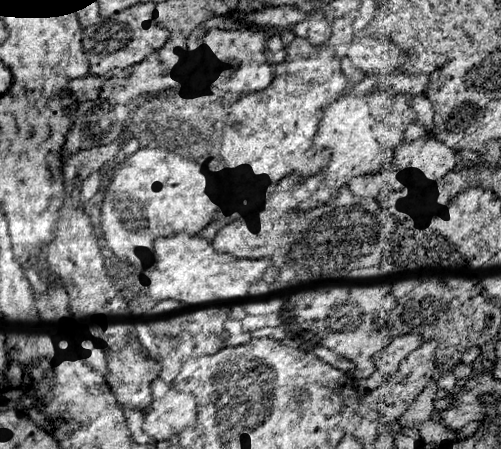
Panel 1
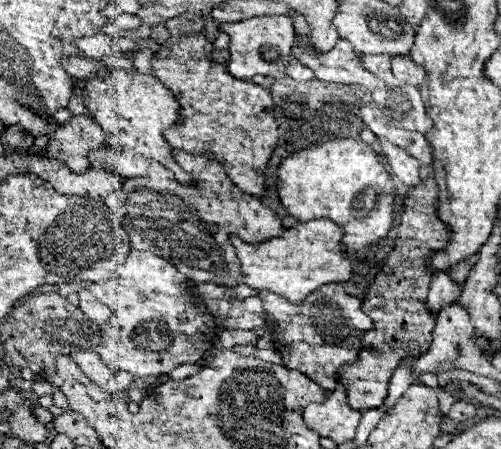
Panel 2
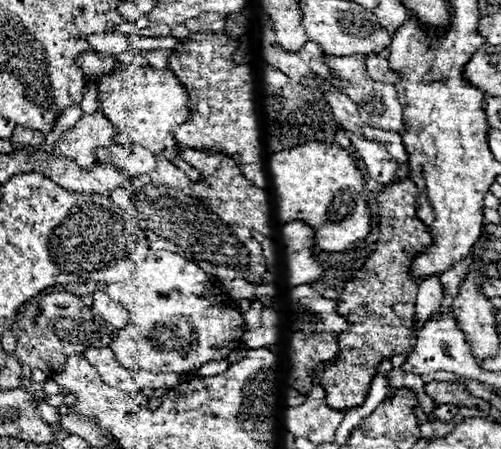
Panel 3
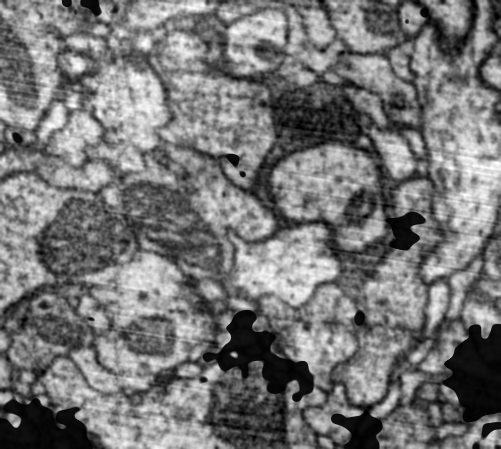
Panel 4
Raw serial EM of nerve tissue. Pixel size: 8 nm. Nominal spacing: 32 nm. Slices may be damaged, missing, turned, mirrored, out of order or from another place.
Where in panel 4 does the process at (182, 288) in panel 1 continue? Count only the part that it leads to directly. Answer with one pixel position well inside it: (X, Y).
(291, 265)

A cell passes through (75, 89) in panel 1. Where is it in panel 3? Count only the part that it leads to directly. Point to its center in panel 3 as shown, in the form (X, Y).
(377, 64)

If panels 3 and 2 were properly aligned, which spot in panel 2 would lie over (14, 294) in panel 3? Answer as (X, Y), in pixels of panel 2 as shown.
(4, 295)

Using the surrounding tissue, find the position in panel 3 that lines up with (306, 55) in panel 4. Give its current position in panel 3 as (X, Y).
(277, 57)

